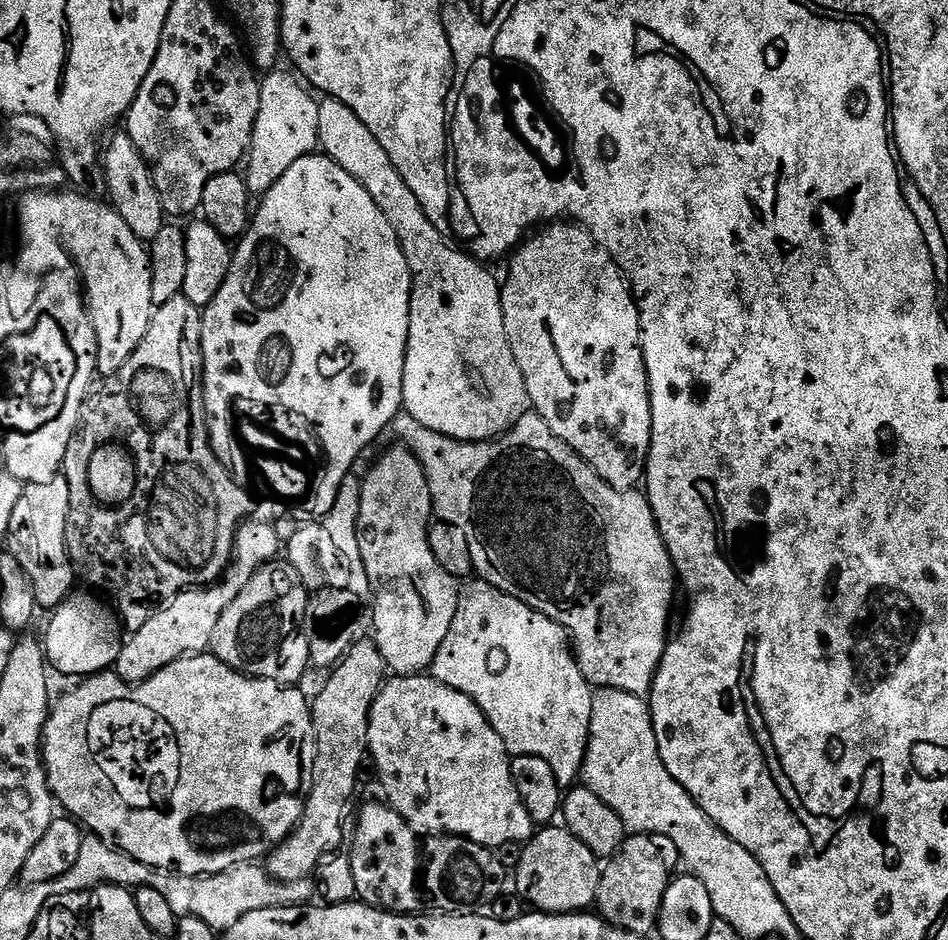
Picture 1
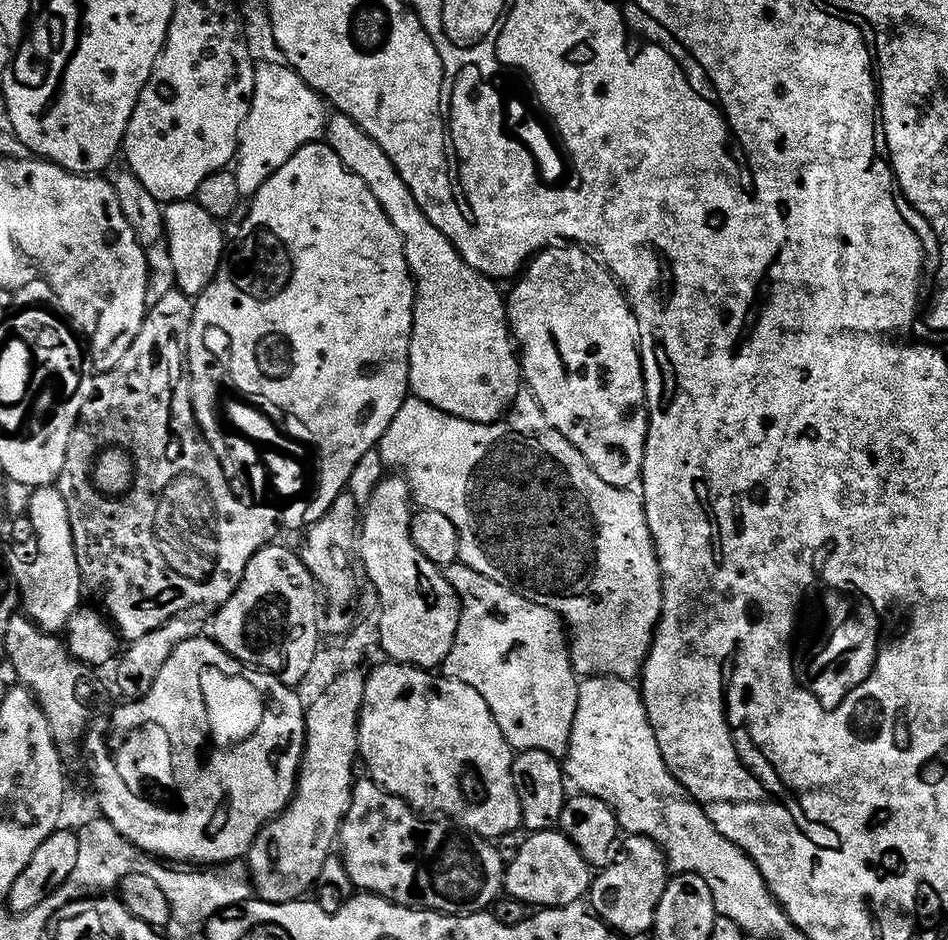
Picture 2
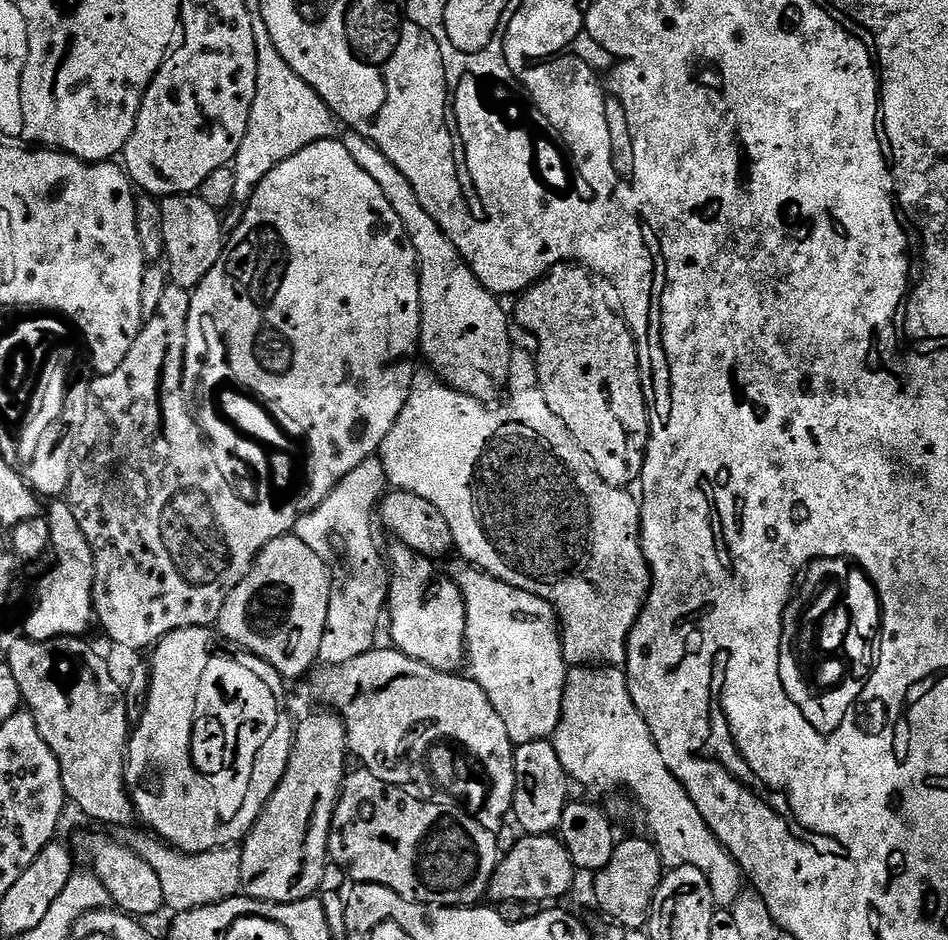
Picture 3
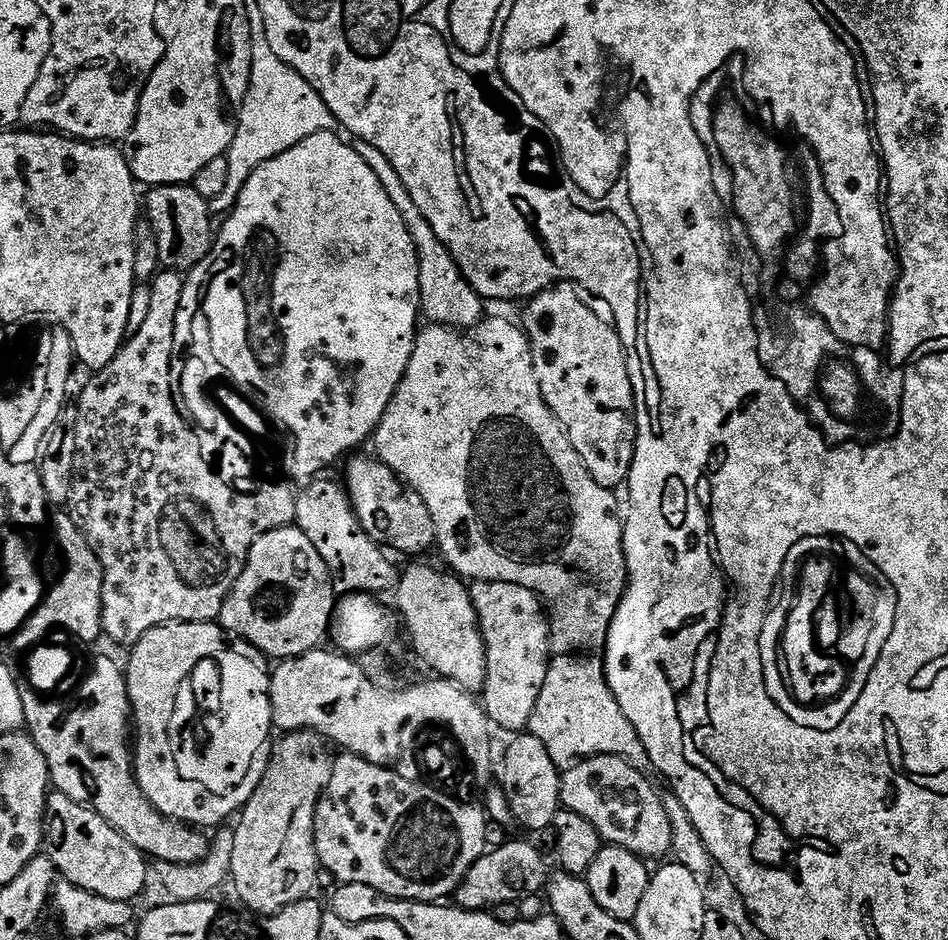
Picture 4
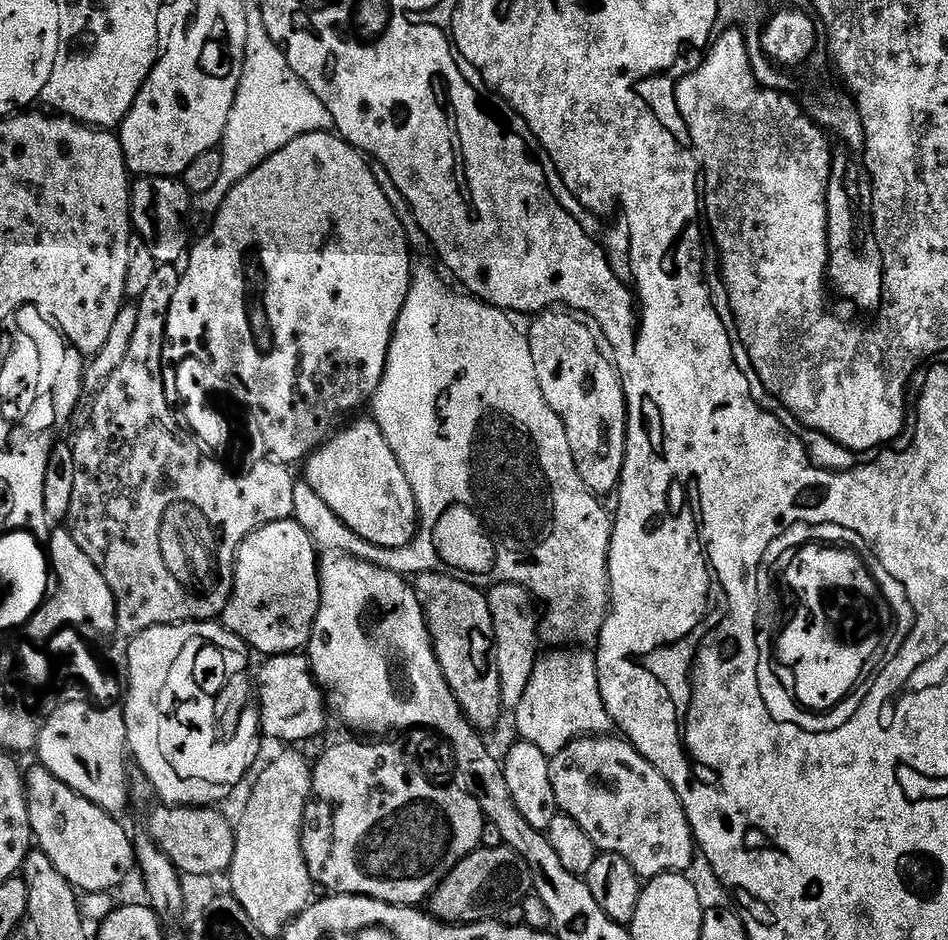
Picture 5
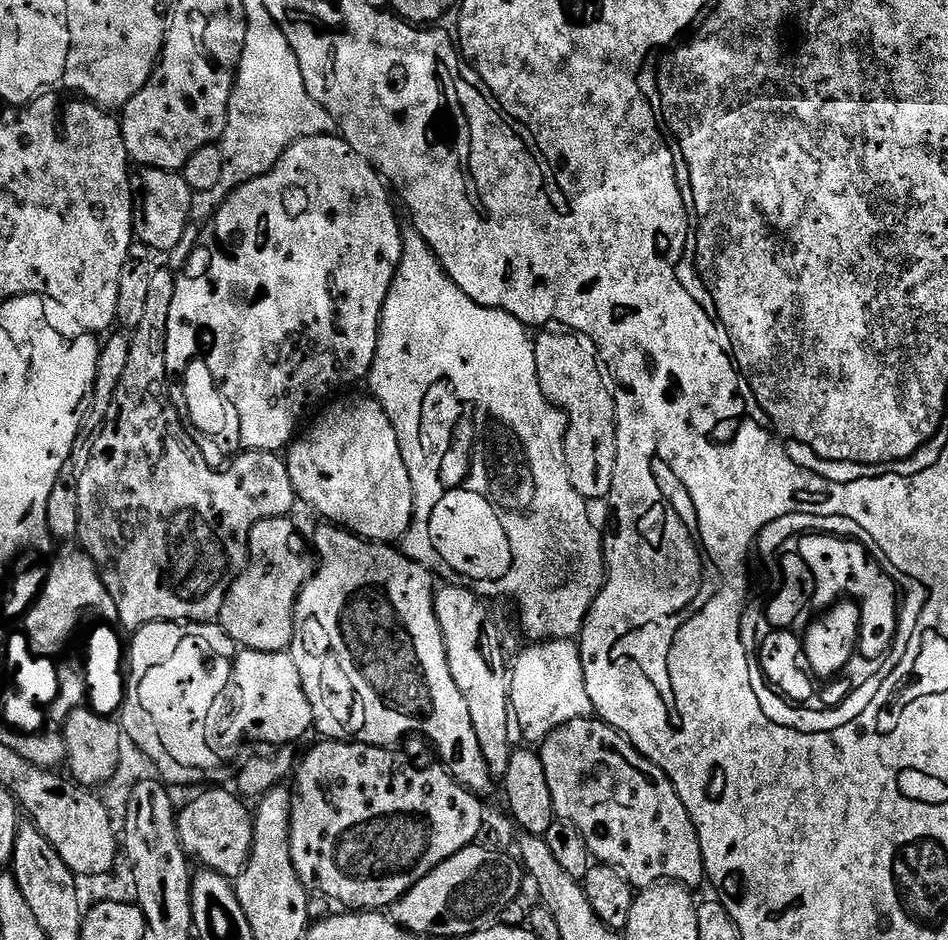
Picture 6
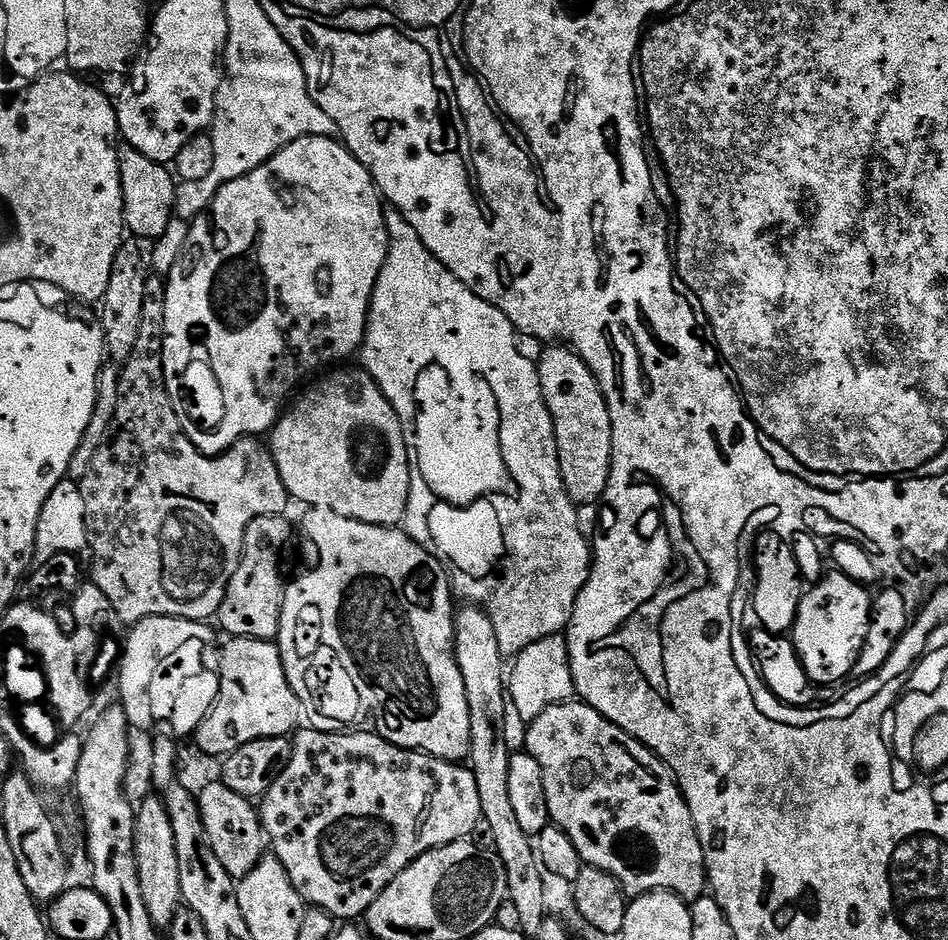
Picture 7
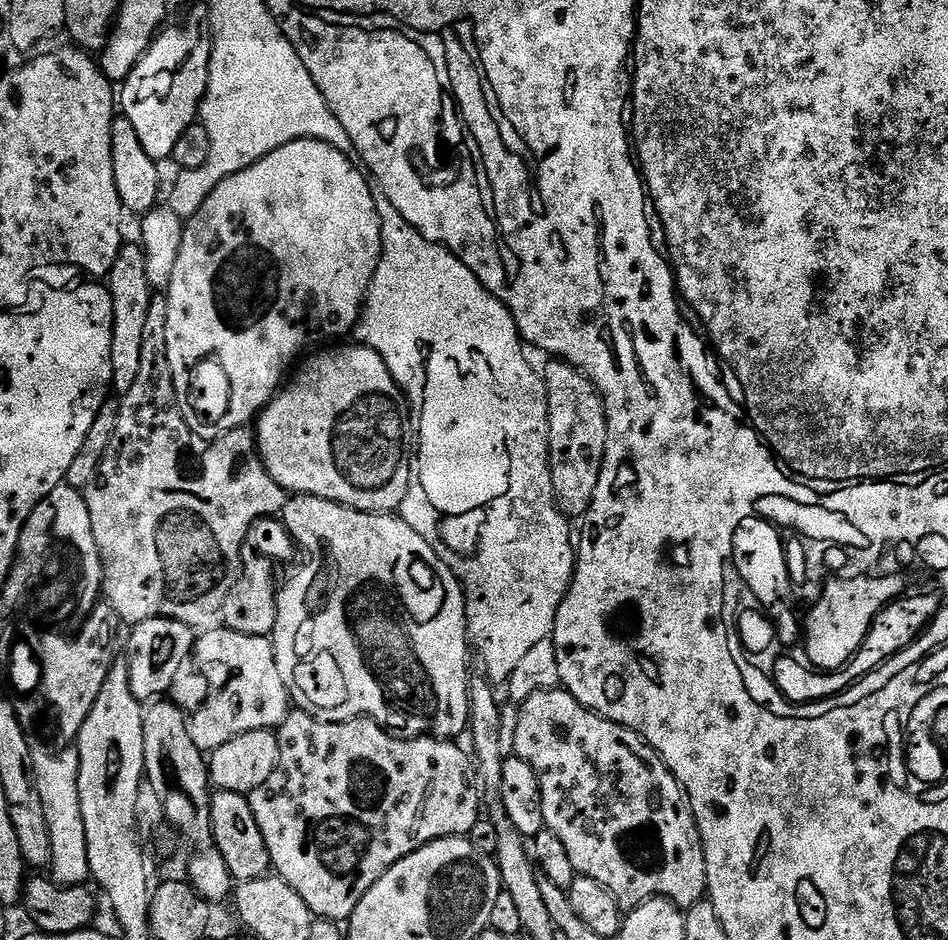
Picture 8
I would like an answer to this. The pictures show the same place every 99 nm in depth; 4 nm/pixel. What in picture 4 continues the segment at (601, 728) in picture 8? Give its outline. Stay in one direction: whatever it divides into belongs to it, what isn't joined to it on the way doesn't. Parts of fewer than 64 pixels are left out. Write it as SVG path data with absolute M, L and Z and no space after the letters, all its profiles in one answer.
M590 756L573 764L560 777L560 802L567 811L582 814L594 830L598 830L601 841L613 848L625 848L645 862L653 862L672 848L672 816L664 805L656 788L644 777L645 773L620 756Z

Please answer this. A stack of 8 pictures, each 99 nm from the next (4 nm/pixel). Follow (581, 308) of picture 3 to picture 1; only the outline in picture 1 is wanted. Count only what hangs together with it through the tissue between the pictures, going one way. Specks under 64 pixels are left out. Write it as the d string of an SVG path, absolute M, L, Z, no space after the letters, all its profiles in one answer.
M552 222L540 231L531 238L525 239L515 249L511 257L512 265L508 268L508 277L503 277L502 280L500 290L502 318L506 326L506 338L510 342L510 350L518 362L518 370L522 370L531 407L543 418L546 426L550 426L552 433L571 446L610 487L616 488L619 492L635 489L636 483L639 480L641 483L645 479L648 451L652 445L652 399L648 393L648 371L644 361L644 348L640 344L640 312L636 309L636 299L632 296L632 289L612 255L585 228L575 222Z

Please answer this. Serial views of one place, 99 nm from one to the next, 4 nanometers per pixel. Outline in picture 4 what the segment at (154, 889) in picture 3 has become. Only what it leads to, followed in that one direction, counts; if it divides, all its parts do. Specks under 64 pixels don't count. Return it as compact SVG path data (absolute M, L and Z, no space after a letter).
M55 790L49 791L44 807L43 847L64 880L82 890L90 890L90 894L110 898L116 905L124 906L127 900L135 901L144 892L150 873L144 853L94 809Z

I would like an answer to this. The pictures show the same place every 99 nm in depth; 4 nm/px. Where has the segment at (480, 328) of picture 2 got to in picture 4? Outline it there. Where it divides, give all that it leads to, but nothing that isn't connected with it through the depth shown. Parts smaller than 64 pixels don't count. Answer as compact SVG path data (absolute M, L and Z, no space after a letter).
M356 140L354 147L356 153L362 158L362 162L366 162L366 166L370 166L370 170L374 170L374 174L378 174L378 182L382 182L382 190L386 190L386 194L390 194L390 202L394 202L394 206L398 206L398 214L402 214L402 222L406 222L406 226L414 238L420 267L418 282L420 283L420 312L423 319L425 316L433 325L451 326L456 330L475 329L485 315L485 301L472 289L470 282L466 282L466 278L460 272L460 267L454 262L450 250L446 250L446 246L442 246L438 234L434 234L434 230L430 230L430 222L426 222L426 218L422 218L422 210L418 210L418 206L414 206L414 198L410 198L406 186L402 186L402 178L398 178L394 166L390 166L390 162L386 162L386 154L382 154L382 150L374 150L374 146L361 140Z

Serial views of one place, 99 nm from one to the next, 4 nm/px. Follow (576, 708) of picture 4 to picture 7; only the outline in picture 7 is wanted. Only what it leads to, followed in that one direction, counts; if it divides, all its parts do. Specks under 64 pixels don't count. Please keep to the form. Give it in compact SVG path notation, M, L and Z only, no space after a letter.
M563 635L538 638L538 642L526 646L526 650L517 654L511 661L510 671L506 676L506 696L524 722L538 718L538 714L542 714L542 710L546 710L551 704L571 701L574 689L567 639Z

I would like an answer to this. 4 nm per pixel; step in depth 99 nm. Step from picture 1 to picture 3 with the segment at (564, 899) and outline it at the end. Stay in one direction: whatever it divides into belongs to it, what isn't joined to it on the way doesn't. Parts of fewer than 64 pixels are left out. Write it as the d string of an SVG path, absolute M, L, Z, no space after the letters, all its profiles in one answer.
M521 835L509 853L502 856L500 865L492 875L488 884L487 899L492 902L499 900L519 900L521 902L556 902L572 888L578 877L578 870L572 865L570 854L555 835L530 836Z

